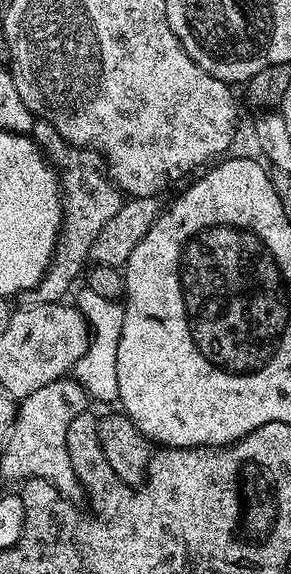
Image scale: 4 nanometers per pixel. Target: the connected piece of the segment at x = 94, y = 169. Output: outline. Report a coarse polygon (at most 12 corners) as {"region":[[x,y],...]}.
{"region":[[37,119],[30,135],[54,158],[64,227],[30,293],[54,304],[77,287],[122,193],[98,153],[74,150]]}

